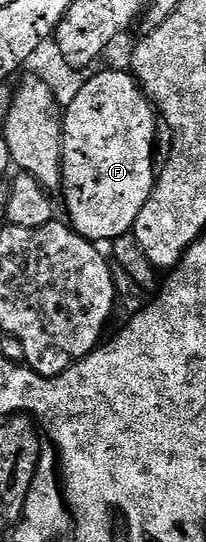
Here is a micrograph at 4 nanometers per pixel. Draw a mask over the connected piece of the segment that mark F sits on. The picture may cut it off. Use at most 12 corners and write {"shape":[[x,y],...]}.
{"shape":[[102,70],[62,119],[62,185],[89,242],[133,231],[156,110]]}

